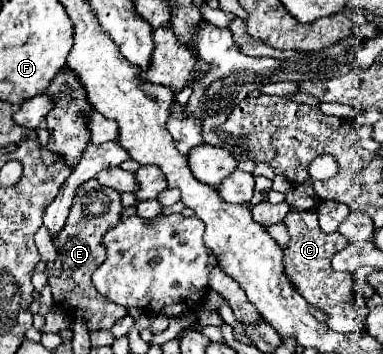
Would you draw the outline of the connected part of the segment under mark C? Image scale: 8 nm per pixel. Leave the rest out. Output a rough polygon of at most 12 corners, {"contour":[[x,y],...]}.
{"contour":[[317,210],[283,218],[283,268],[295,290],[341,334],[363,332],[367,306],[331,258]]}

